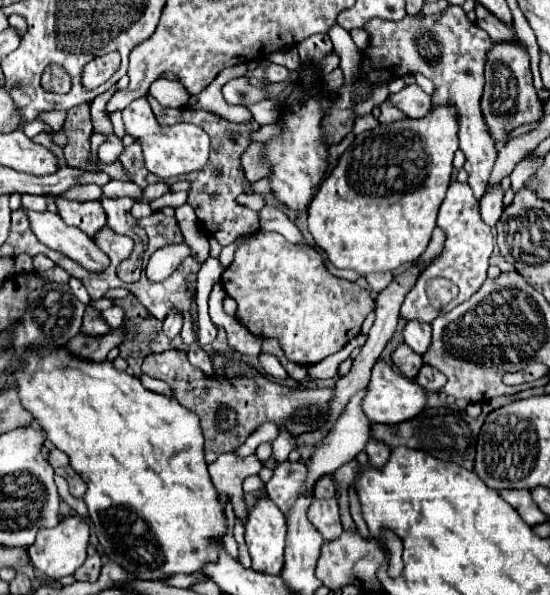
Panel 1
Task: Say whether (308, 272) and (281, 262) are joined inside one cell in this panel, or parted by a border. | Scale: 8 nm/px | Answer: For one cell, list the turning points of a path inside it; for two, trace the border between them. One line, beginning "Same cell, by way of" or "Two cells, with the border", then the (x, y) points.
Same cell, by way of (296, 270)

